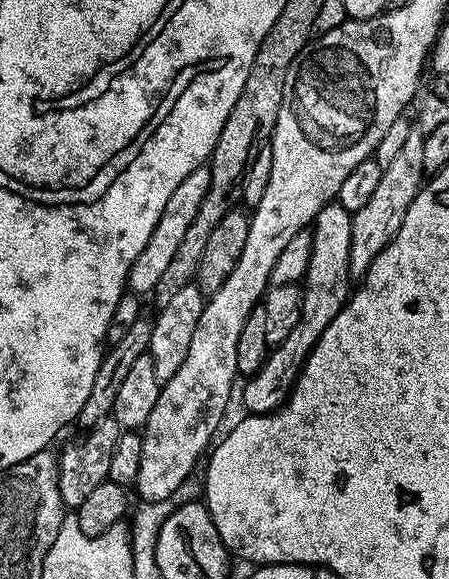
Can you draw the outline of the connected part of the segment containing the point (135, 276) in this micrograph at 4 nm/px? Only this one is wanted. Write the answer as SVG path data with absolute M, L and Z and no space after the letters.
M208 166L195 169L191 177L186 177L171 193L171 201L167 201L163 209L163 217L159 217L159 225L155 225L155 233L151 233L151 241L143 245L143 253L135 257L135 261L129 270L128 290L138 297L152 296L159 285L159 277L167 269L168 263L175 258L175 252L183 241L183 236L187 234L187 228L195 218L195 213L199 213L199 205L203 205L203 197L207 197L207 189L211 185L211 173Z

